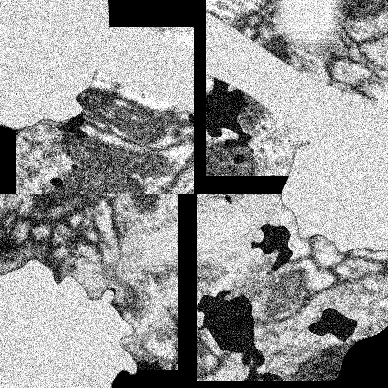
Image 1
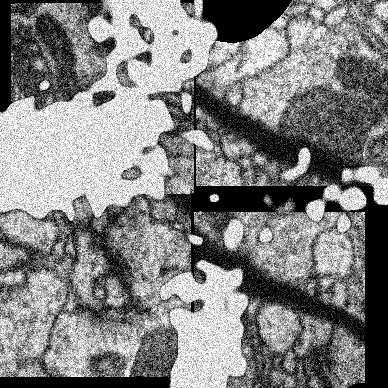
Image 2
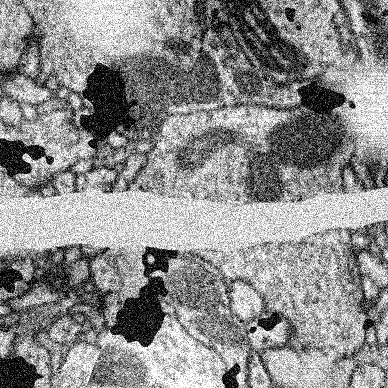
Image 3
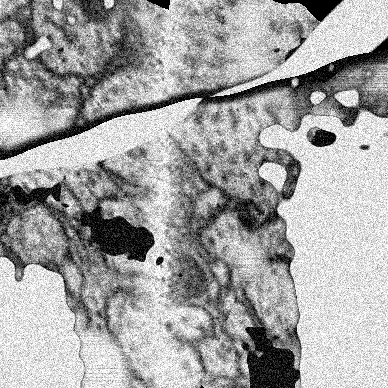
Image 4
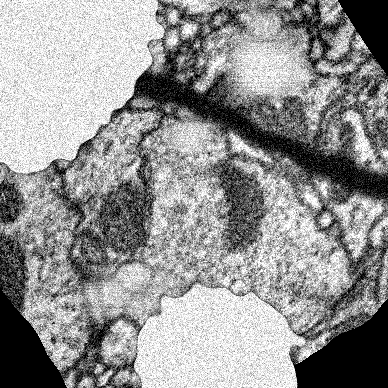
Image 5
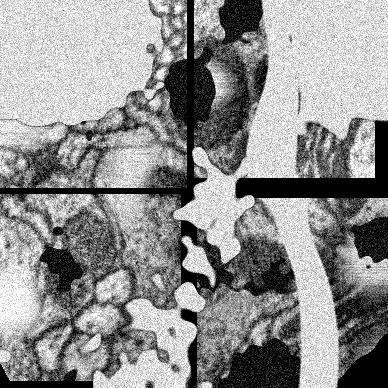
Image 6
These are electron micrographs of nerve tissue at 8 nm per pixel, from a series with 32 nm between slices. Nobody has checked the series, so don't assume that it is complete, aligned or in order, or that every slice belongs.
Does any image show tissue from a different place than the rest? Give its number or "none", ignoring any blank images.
4

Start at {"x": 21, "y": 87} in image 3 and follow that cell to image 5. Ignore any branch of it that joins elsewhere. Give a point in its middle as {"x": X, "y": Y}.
{"x": 189, "y": 30}

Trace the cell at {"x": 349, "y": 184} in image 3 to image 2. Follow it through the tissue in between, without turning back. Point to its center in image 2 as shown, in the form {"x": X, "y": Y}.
{"x": 335, "y": 256}

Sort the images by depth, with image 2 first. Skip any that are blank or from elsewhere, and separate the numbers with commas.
2, 5, 1, 6, 3

